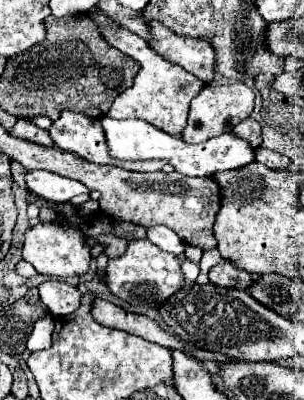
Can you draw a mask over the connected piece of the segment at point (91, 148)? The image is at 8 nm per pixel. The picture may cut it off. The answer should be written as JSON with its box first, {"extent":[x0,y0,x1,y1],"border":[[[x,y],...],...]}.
{"extent":[51,112,167,172],"border":[[[63,112],[61,118],[57,122],[53,122],[51,126],[51,138],[53,142],[61,148],[61,150],[67,150],[67,152],[73,152],[73,154],[79,154],[81,158],[87,158],[89,162],[95,162],[95,164],[111,164],[111,166],[119,166],[119,168],[125,168],[125,170],[139,170],[139,172],[151,172],[151,170],[161,170],[167,162],[163,160],[145,160],[145,162],[127,162],[127,160],[117,160],[109,154],[109,146],[107,146],[107,140],[105,140],[105,130],[99,122],[99,118],[89,118],[85,114],[75,114],[75,112]]]}

